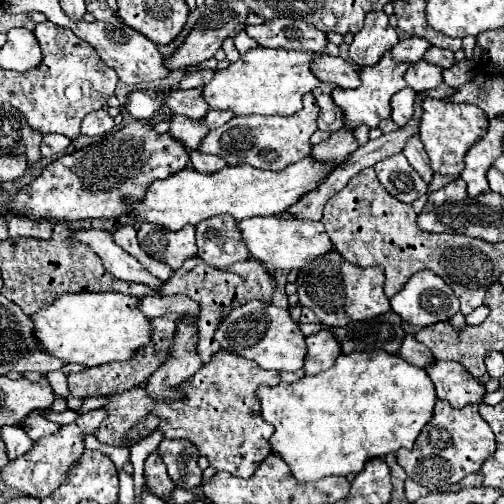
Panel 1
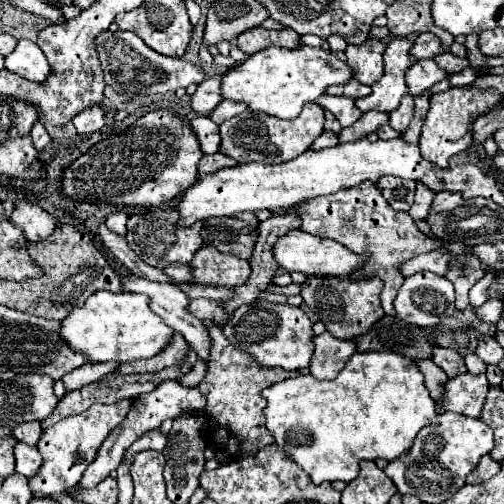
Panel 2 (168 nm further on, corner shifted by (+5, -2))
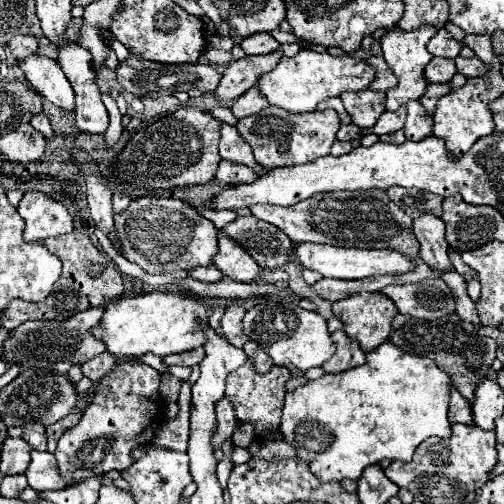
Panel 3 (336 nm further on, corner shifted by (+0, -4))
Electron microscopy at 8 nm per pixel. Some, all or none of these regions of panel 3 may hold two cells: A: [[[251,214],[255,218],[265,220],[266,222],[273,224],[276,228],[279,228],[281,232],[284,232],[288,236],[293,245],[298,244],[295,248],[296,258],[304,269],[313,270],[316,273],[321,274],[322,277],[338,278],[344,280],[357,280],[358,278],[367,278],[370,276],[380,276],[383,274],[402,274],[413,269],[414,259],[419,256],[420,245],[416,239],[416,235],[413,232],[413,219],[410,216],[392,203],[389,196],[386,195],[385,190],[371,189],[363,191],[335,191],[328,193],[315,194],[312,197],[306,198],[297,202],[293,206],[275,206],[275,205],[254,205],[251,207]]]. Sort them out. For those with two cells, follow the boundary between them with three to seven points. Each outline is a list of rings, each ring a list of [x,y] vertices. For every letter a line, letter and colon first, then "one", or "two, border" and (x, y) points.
A: two, border (298, 244), (301, 241), (311, 241), (359, 248), (389, 248), (413, 260)

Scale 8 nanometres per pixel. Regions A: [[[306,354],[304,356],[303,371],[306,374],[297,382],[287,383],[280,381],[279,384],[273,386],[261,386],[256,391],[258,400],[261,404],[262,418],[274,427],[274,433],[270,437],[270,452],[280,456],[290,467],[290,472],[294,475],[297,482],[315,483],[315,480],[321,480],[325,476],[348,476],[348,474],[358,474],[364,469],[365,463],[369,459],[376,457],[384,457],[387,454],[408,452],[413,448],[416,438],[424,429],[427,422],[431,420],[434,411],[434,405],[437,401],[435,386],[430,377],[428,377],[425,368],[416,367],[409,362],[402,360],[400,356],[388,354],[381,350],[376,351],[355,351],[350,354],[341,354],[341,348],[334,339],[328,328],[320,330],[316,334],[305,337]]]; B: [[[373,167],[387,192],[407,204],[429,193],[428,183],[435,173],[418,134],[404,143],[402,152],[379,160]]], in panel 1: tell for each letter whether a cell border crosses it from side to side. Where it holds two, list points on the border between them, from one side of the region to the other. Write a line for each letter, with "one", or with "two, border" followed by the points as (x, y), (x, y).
A: two, border (340, 352), (332, 365), (317, 373), (306, 375)
B: two, border (402, 152), (407, 162), (427, 183)

